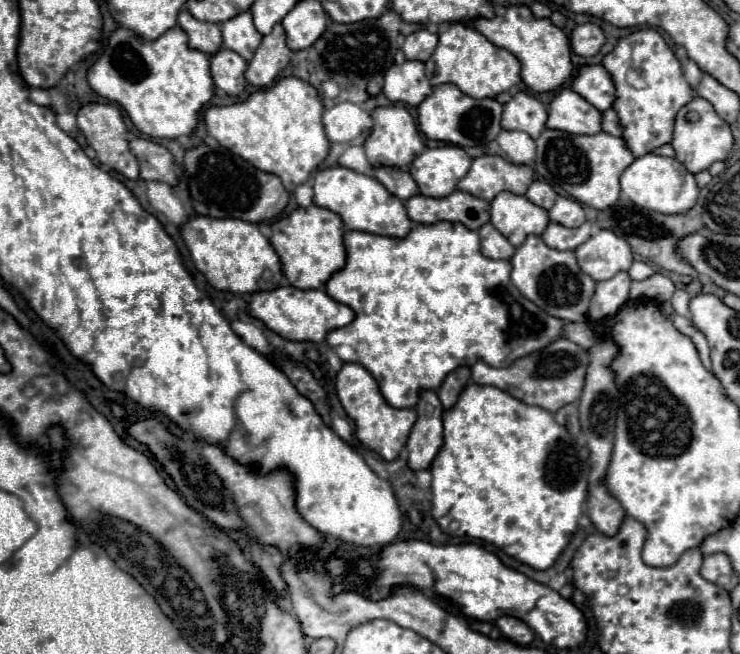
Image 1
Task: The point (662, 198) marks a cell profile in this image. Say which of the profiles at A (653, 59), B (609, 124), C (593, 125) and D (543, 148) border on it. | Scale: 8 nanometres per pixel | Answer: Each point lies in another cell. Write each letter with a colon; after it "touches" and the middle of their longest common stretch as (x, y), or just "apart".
A: touches (644, 154)
B: apart
C: apart
D: touches (622, 173)

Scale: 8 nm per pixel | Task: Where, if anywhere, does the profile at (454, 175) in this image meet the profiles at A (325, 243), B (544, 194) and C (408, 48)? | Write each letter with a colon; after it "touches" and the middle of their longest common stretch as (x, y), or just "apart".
A: apart
B: apart
C: apart

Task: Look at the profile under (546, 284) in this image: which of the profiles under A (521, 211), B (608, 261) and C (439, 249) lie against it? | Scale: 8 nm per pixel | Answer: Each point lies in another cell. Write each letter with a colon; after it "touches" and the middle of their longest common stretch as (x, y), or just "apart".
A: touches (528, 237)
B: touches (581, 268)
C: touches (531, 300)

